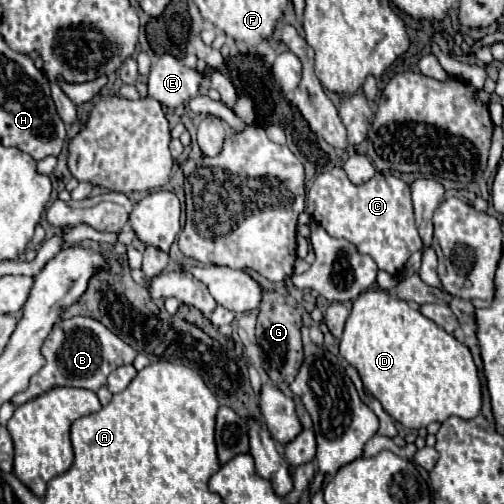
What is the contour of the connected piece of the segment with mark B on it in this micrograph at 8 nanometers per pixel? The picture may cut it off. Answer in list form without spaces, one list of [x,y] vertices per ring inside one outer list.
[[[76,315],[70,319],[60,319],[58,323],[54,323],[50,335],[42,343],[42,357],[46,359],[46,365],[36,375],[32,375],[28,389],[24,393],[14,395],[10,403],[24,405],[56,387],[78,387],[98,391],[106,385],[106,377],[110,375],[110,371],[120,365],[132,363],[136,355],[138,353],[130,345],[120,341],[118,335],[114,335],[94,317]]]

